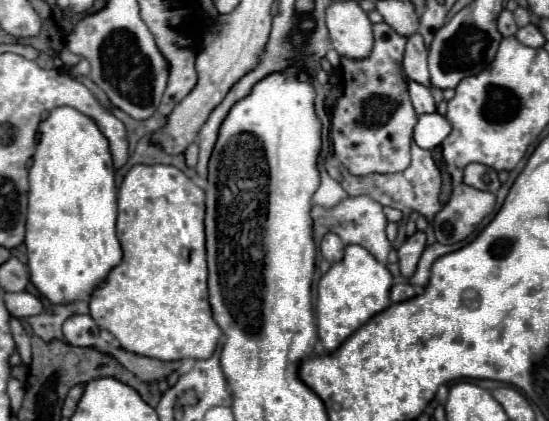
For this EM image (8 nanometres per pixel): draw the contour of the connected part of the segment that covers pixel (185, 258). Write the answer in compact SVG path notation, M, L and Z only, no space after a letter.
M134 165L118 191L116 235L124 259L90 297L90 315L98 327L110 331L124 351L160 359L208 359L222 335L212 319L206 289L206 237L204 237L204 191L172 165Z

